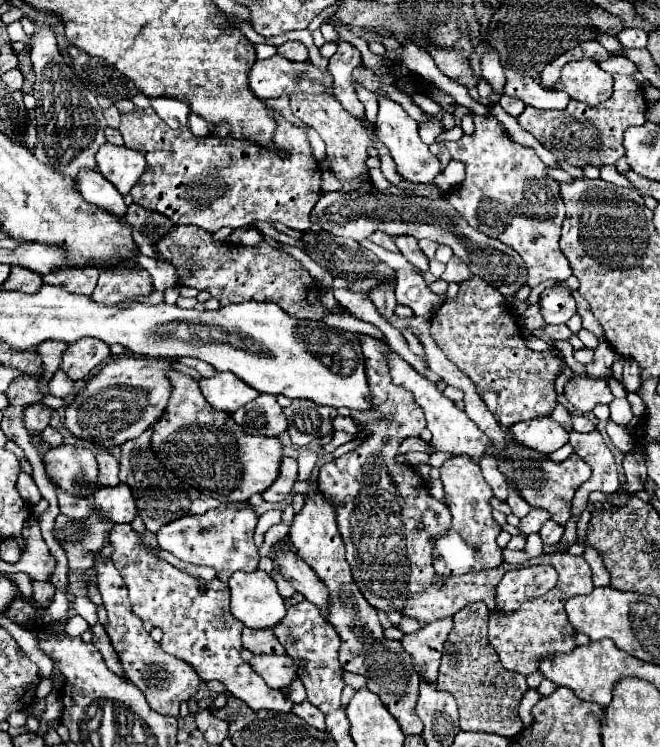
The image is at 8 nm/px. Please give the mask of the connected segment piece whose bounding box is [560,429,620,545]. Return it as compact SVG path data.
M596 429L594 433L570 433L570 443L576 449L576 455L584 457L584 461L592 467L592 475L576 491L572 500L572 517L566 523L566 531L560 543L572 545L576 541L577 522L583 510L587 508L590 492L599 491L613 493L620 487L618 469L610 449L606 447L602 433Z

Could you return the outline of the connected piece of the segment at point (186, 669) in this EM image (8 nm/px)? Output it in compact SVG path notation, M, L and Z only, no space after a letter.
M96 551L94 555L94 571L96 571L96 585L102 593L104 599L104 607L108 613L108 621L106 621L106 633L110 637L110 643L114 647L114 651L120 657L122 669L124 669L124 679L132 685L136 685L148 705L160 713L160 715L178 715L180 703L182 701L190 701L194 699L198 685L200 685L200 677L198 673L190 667L190 663L186 663L184 659L178 659L166 651L162 651L160 643L156 643L150 633L142 627L142 621L130 613L130 601L128 601L128 591L124 587L124 579L120 577L120 573L116 571L114 563L106 557L100 555L100 551Z

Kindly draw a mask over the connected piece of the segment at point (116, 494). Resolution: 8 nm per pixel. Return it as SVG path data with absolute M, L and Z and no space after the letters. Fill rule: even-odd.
M120 483L118 487L102 487L94 493L94 509L104 513L112 523L130 523L138 511L130 487Z

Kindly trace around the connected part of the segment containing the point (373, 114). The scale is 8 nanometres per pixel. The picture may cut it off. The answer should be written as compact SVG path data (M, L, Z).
M355 84L357 97L362 101L367 119L375 124L378 113L378 103L373 93L370 93L362 85Z

